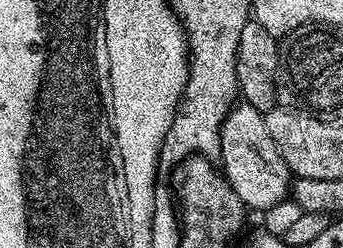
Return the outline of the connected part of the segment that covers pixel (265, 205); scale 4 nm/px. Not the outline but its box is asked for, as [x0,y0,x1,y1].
[219,103,294,211]

